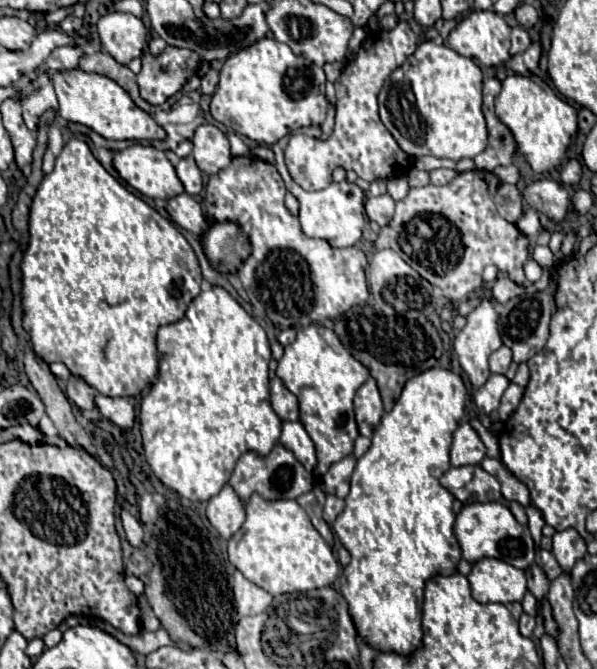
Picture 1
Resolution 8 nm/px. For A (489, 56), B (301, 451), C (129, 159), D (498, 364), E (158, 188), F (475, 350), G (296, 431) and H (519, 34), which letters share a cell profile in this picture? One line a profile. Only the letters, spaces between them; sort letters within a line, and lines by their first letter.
A
B G
C E
D
F
H

